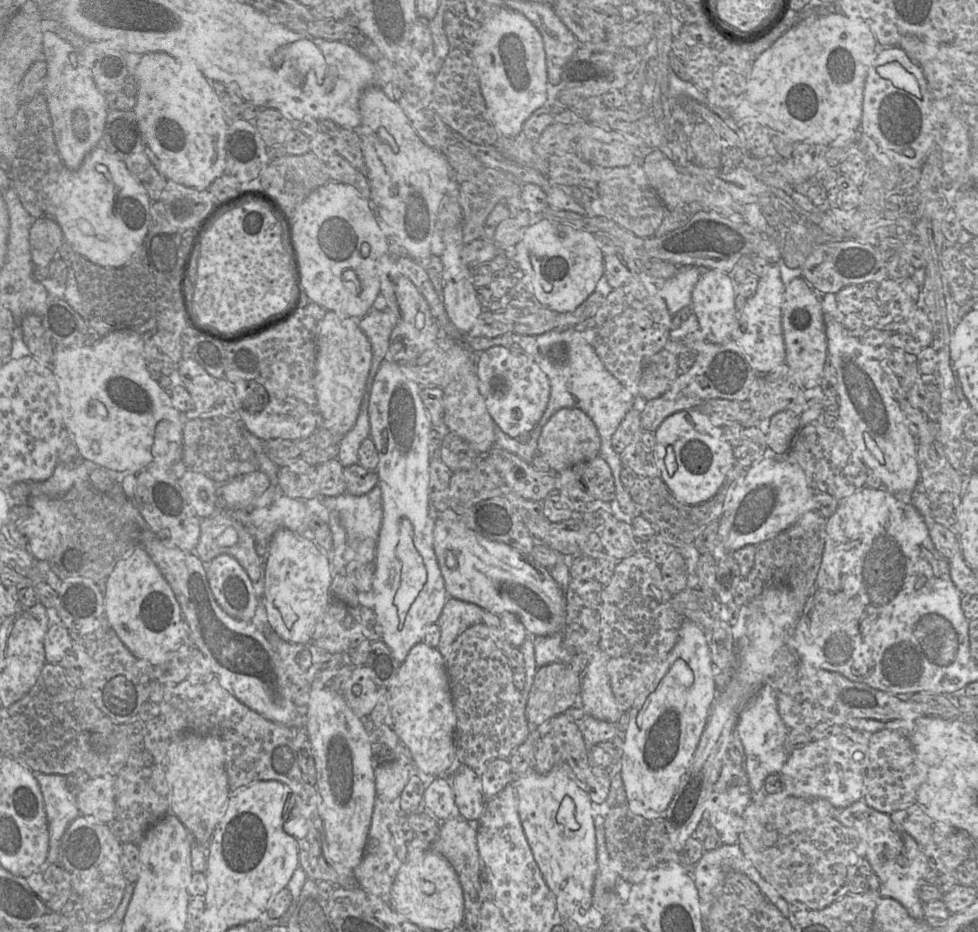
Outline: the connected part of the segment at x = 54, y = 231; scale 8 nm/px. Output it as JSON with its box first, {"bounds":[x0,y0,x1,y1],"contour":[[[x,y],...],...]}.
{"bounds":[29,218,63,268],"contour":[[[34,218],[29,230],[29,248],[34,268],[48,267],[53,259],[58,258],[59,246],[63,241],[61,228],[53,218]]]}

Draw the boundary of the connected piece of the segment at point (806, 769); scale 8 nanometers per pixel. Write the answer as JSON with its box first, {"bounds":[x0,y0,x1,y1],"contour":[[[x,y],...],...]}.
{"bounds":[781,723,869,808],"contour":[[[831,723],[834,731],[789,753],[781,771],[782,792],[805,799],[823,798],[838,808],[848,807],[863,797],[869,757],[869,734],[854,726]]]}

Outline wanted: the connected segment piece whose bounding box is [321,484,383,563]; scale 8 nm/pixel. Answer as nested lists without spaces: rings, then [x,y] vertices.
[[[378,484],[364,495],[354,496],[345,492],[338,496],[322,497],[321,503],[328,509],[328,514],[329,510],[338,512],[346,536],[349,557],[373,563],[383,514],[382,494]]]

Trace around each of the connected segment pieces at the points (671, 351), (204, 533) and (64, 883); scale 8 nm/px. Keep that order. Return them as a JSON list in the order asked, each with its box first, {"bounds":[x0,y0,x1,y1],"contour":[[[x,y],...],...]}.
[{"bounds":[635,333,682,401],"contour":[[[669,333],[663,349],[643,359],[642,372],[635,387],[636,396],[648,401],[660,397],[671,387],[680,374],[677,356],[682,345],[681,340],[672,338]]]},{"bounds":[194,512,261,583],"contour":[[[216,512],[200,519],[200,535],[194,553],[205,565],[218,555],[228,554],[242,566],[252,583],[257,582],[259,578],[261,559],[254,549],[253,536],[247,527],[230,512]]]},{"bounds":[40,864,73,912],"contour":[[[46,864],[40,874],[49,893],[49,912],[60,912],[73,892],[69,874],[60,864]]]}]

